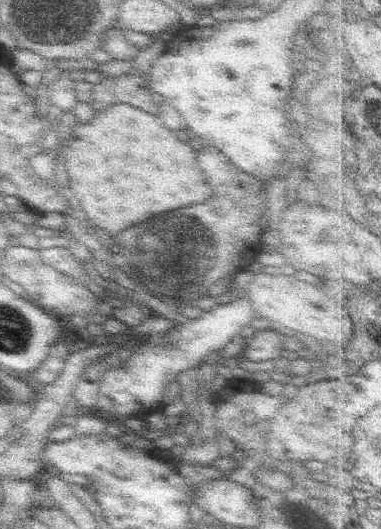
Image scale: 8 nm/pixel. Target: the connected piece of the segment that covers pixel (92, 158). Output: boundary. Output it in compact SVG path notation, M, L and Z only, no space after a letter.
M116 103L104 111L94 113L92 121L73 128L68 143L66 169L70 187L82 203L84 214L91 225L110 236L118 235L132 225L150 219L152 215L204 203L212 195L212 189L202 169L198 167L196 151L188 143L180 141L174 131L164 127L157 115L132 107L130 103Z

